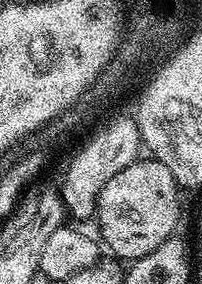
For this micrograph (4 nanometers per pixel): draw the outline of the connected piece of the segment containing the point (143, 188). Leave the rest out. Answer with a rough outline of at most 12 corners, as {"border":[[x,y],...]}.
{"border":[[140,159],[105,183],[98,236],[127,263],[178,230],[181,186]]}

